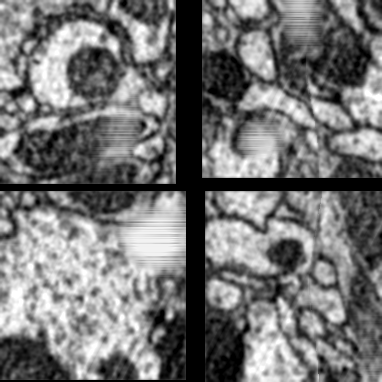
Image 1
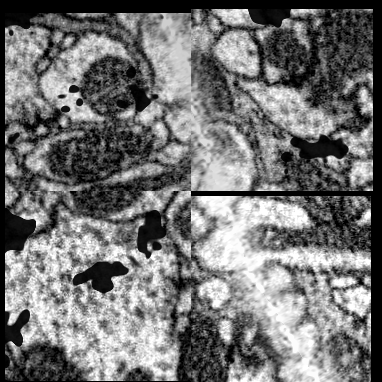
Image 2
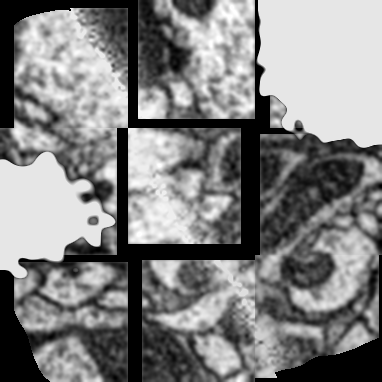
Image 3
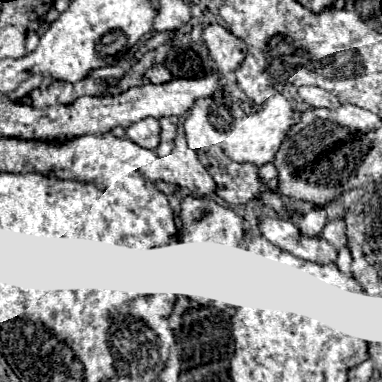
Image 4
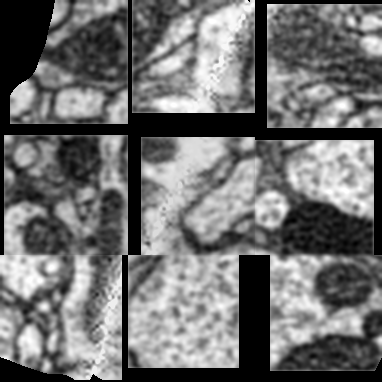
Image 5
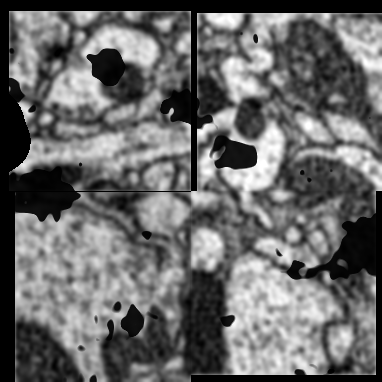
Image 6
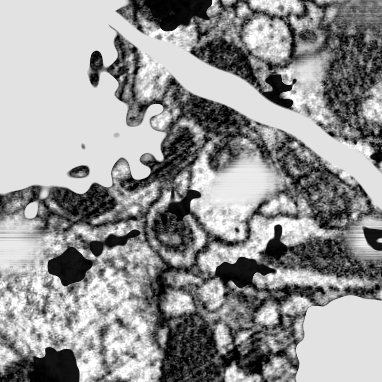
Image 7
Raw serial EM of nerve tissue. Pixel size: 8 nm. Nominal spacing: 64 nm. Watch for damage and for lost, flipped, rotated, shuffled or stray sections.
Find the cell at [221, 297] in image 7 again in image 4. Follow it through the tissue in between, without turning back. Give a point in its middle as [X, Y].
[216, 229]

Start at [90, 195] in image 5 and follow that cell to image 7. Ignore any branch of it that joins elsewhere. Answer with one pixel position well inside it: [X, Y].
[160, 123]

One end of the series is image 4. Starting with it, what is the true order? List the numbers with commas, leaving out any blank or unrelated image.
4, 6, 5, 3, 1, 2, 7

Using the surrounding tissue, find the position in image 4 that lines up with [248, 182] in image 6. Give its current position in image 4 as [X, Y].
[252, 158]

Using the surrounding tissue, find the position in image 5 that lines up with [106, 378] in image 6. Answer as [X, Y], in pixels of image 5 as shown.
[344, 310]

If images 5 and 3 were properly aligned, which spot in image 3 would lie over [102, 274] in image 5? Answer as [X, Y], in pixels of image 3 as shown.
[304, 201]

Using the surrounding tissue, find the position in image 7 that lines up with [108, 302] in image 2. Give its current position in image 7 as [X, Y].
[89, 308]

